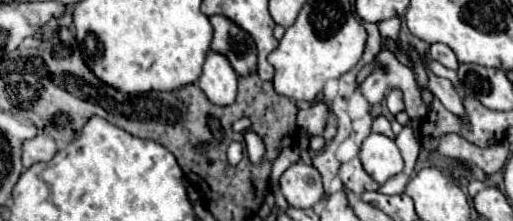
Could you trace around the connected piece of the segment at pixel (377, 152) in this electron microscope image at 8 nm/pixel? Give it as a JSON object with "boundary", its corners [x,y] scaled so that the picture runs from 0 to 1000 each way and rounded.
{"boundary":[[[721,602],[706,638],[702,729],[713,765],[713,783],[741,837],[752,828],[756,801],[780,783],[788,756],[784,701],[780,701],[768,629],[741,611],[741,602]]]}

